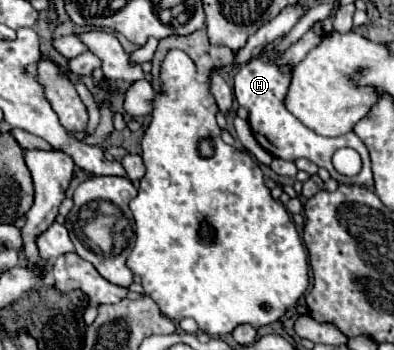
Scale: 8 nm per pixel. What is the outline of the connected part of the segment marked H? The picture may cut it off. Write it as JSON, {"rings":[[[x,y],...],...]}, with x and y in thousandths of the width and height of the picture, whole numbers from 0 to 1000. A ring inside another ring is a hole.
{"rings":[[[784,83],[754,123],[734,129],[703,169],[693,169],[703,157],[703,140],[673,140],[657,163],[642,163],[637,174],[627,174],[617,191],[607,191],[602,214],[596,214],[596,277],[607,289],[607,300],[617,300],[632,323],[632,357],[642,374],[642,391],[657,403],[657,414],[683,431],[688,443],[723,454],[723,460],[754,460],[764,449],[794,460],[810,477],[825,477],[840,506],[860,523],[881,523],[881,529],[926,529],[926,534],[947,534],[947,494],[942,494],[942,460],[937,460],[937,431],[926,420],[926,409],[901,386],[901,380],[881,380],[865,391],[820,391],[805,386],[799,374],[789,374],[784,363],[774,363],[754,334],[744,334],[728,306],[723,306],[723,277],[728,277],[728,254],[739,237],[739,214],[754,180],[764,180],[774,169],[774,157],[805,134],[815,123],[815,106]],[[713,191],[734,191],[728,209],[713,203]],[[865,420],[891,420],[901,426],[916,454],[921,454],[921,483],[916,494],[906,494],[901,506],[876,506],[865,494],[850,489],[850,477],[840,471],[840,449],[855,426]]]}

